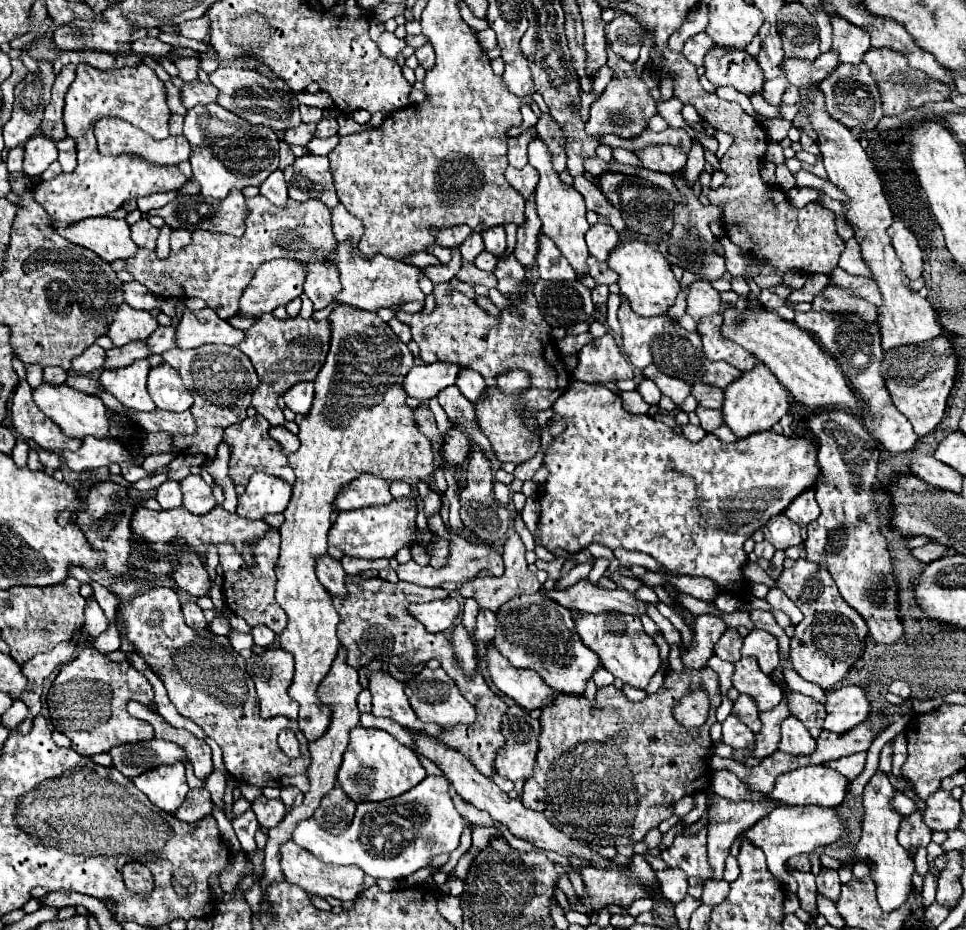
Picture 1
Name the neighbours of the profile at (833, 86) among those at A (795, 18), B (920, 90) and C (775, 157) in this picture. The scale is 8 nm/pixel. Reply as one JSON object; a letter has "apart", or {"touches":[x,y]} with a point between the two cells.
{"A":"apart","B":{"touches":[879,93]},"C":"apart"}

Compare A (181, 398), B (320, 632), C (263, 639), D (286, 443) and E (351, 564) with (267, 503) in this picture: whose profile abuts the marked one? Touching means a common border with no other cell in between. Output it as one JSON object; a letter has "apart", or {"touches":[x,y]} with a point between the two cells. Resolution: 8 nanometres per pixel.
{"A":"apart","B":{"touches":[289,498]},"C":"apart","D":"apart","E":"apart"}

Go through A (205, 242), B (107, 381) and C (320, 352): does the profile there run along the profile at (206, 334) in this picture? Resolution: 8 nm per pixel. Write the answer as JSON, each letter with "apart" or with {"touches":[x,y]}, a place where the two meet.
{"A":{"touches":[216,313]},"B":"apart","C":{"touches":[242,340]}}

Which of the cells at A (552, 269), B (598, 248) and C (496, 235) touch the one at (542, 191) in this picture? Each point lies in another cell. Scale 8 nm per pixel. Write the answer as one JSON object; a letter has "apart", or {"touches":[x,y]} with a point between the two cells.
{"A":{"touches":[560,252]},"B":{"touches":[585,241]},"C":"apart"}

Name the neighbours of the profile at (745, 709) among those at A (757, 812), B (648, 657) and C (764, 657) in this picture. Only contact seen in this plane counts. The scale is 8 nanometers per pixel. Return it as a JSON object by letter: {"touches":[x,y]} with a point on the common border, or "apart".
{"A":"apart","B":"apart","C":"apart"}

